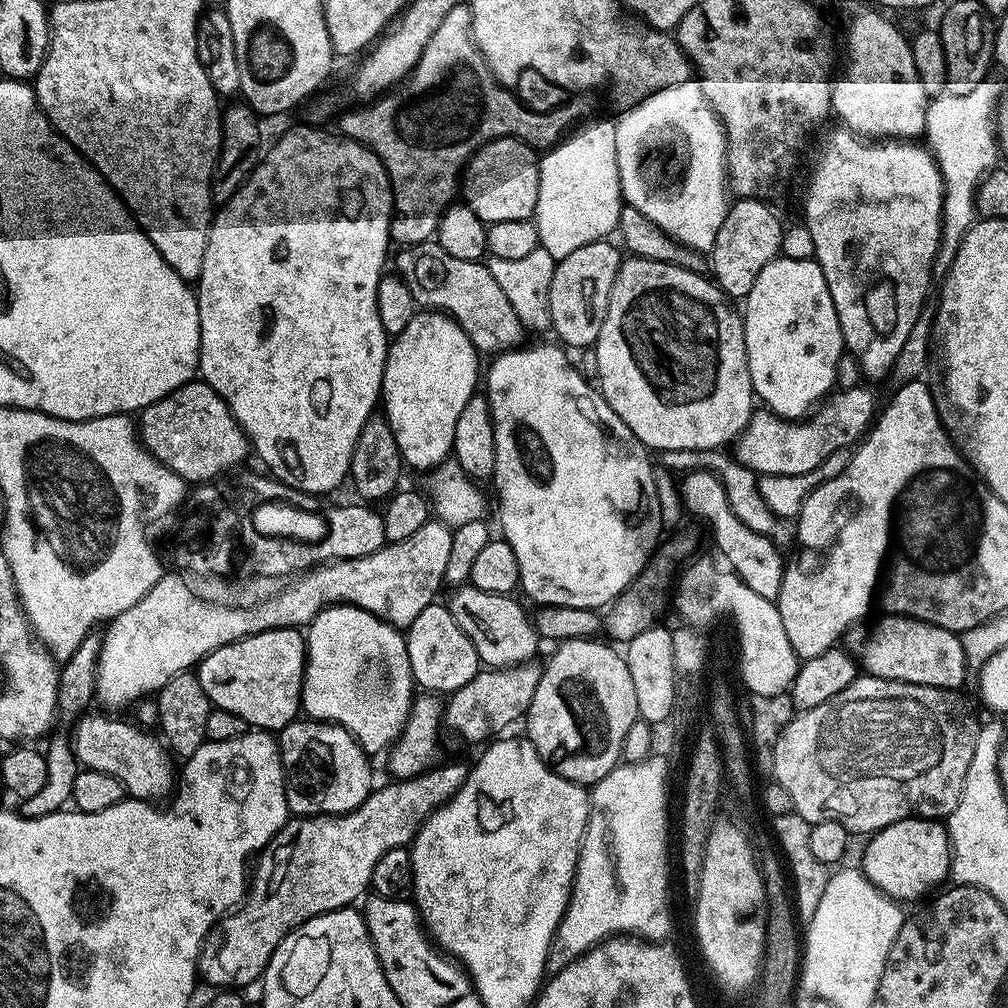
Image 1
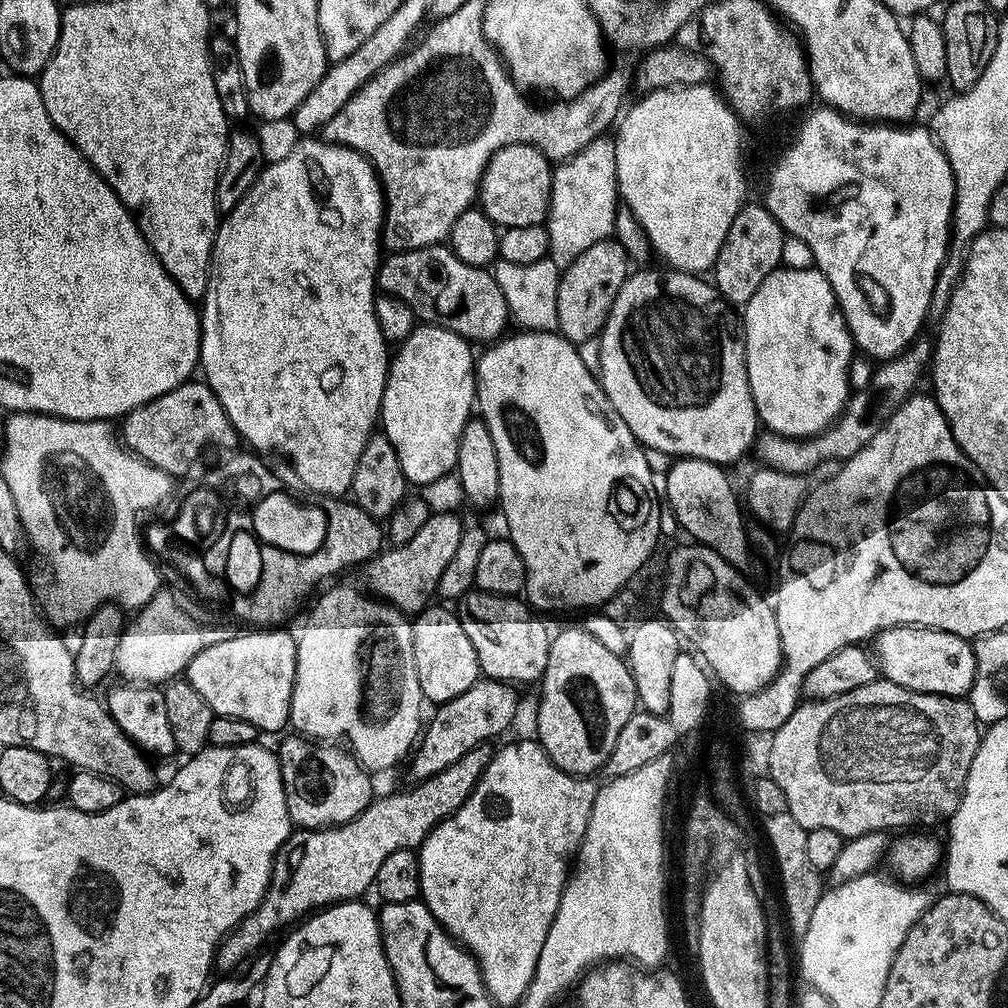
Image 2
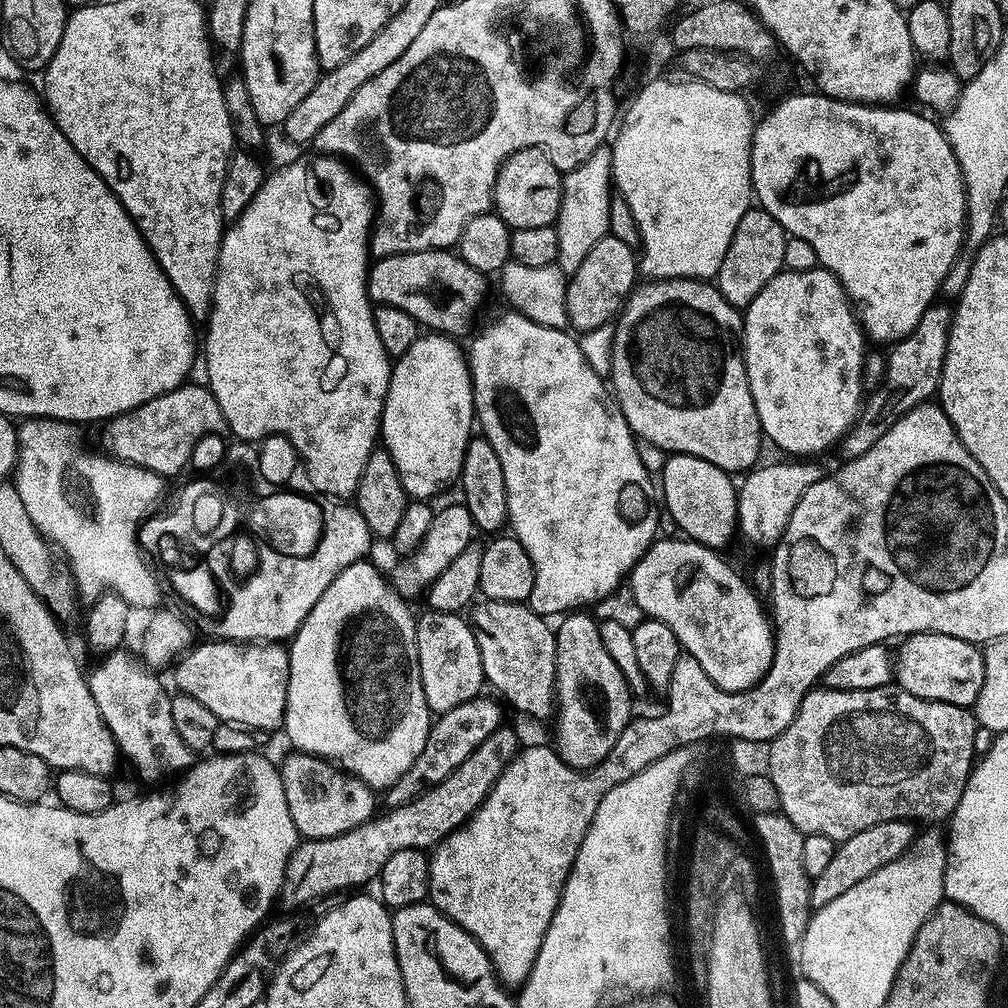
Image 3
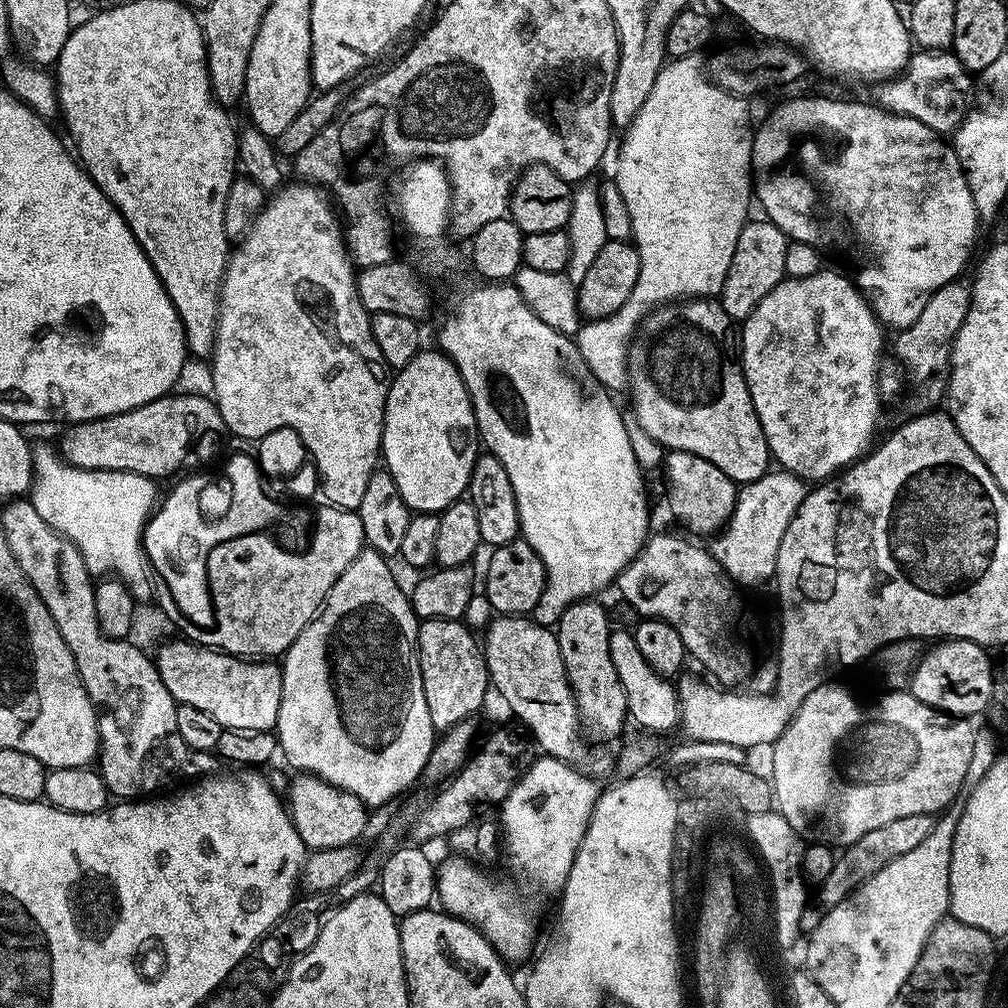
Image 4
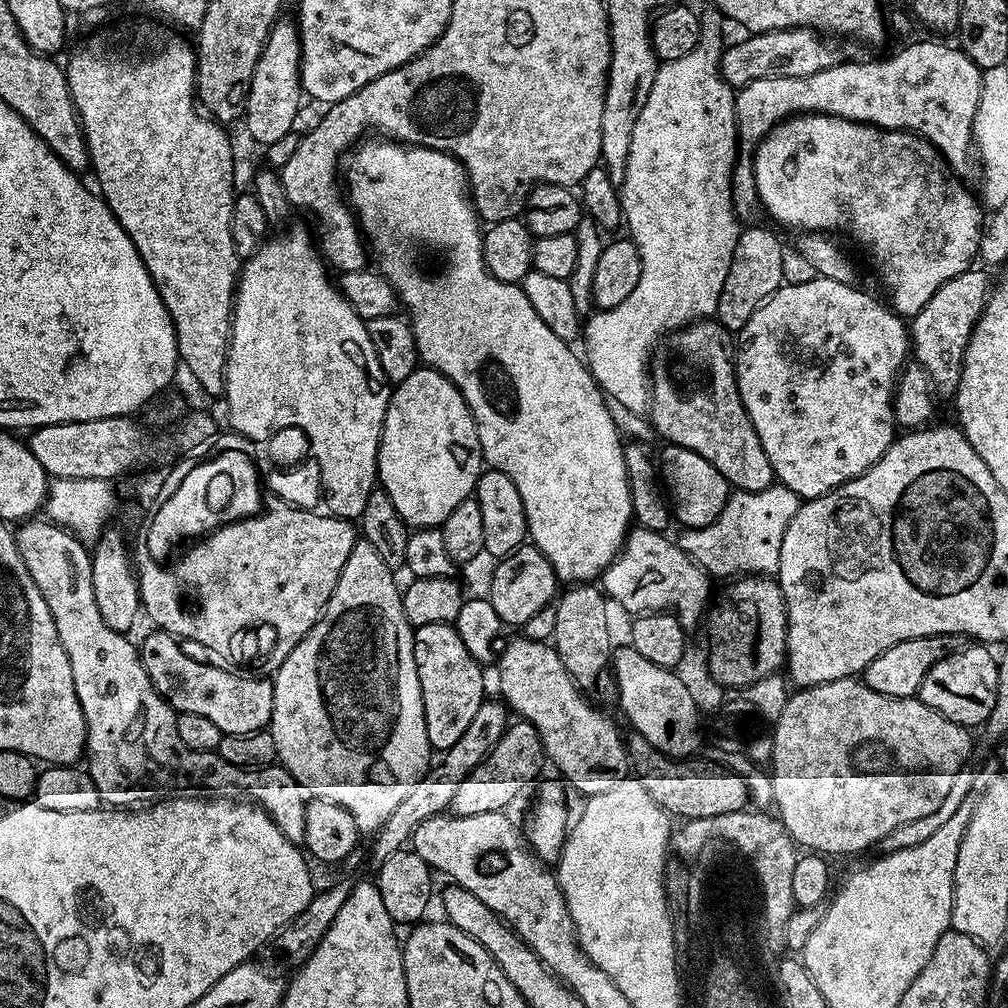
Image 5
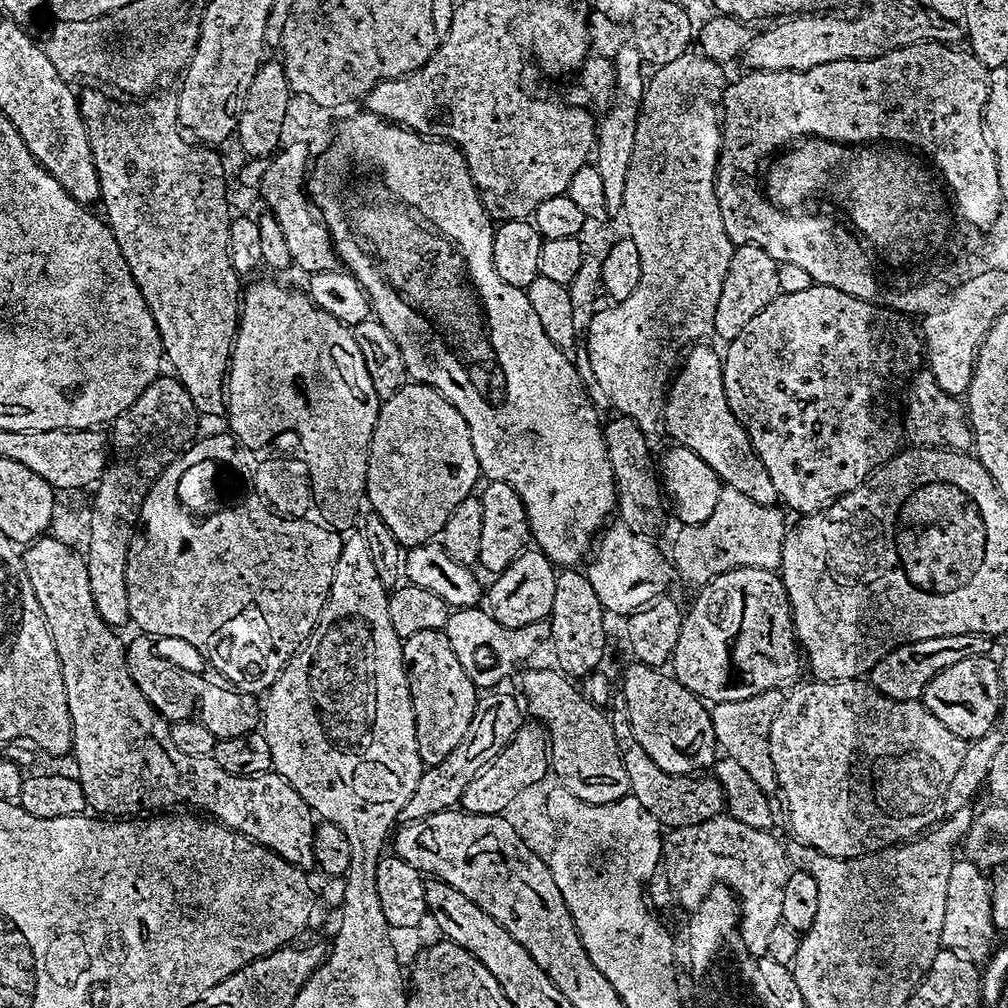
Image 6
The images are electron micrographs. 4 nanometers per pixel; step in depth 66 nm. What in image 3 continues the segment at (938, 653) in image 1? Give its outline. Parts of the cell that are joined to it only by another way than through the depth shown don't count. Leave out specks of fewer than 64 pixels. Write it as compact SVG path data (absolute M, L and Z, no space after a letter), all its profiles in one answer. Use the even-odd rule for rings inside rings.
M916 632L899 644L894 652L894 680L899 687L923 700L973 707L983 682L983 654L977 645L937 632Z

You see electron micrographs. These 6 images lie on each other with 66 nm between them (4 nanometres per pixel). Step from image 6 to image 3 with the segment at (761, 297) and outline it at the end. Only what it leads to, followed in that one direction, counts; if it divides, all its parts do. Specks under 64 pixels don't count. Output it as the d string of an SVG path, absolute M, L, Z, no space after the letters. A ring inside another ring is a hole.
M753 206L746 214L742 214L742 222L738 222L730 248L726 250L726 256L722 258L722 266L714 278L714 283L726 298L726 302L730 302L738 310L747 308L748 303L758 294L758 290L762 290L762 286L766 286L766 282L770 282L770 278L777 276L784 268L787 241L788 236L783 226L763 208Z

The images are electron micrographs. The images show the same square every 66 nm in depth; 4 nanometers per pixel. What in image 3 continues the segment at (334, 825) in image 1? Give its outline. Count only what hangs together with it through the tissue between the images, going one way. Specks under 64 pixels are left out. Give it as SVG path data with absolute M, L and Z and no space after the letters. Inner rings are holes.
M501 726L474 750L474 754L470 754L470 758L466 758L466 762L462 762L462 766L458 766L458 770L454 770L454 774L438 782L438 786L415 796L406 806L381 811L346 834L321 840L305 839L297 843L284 871L279 903L284 903L288 908L300 908L311 900L320 900L343 888L359 889L356 888L359 884L367 880L375 881L379 877L390 854L411 848L428 850L439 844L449 833L463 828L471 820L473 812L498 782L517 748L515 734L507 726Z

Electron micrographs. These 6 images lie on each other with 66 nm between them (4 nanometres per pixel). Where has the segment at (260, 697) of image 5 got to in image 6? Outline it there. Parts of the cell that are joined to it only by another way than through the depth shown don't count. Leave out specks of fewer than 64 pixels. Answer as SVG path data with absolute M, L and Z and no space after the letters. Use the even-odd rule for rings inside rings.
M136 634L126 644L128 669L144 697L155 706L156 711L169 722L198 719L212 731L217 740L234 738L246 734L257 727L262 716L262 708L251 691L237 690L227 683L215 684L207 680L200 672L192 668L183 668L164 656L159 656L152 649L153 637L147 634Z

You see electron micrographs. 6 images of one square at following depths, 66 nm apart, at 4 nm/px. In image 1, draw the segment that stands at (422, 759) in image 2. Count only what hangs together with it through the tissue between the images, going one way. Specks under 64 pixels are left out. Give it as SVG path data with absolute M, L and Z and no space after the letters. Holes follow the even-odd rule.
M536 662L515 664L512 668L493 668L477 672L466 686L462 686L447 697L442 708L442 724L456 736L461 736L468 744L480 744L499 737L516 719L528 711L528 704L538 690L541 665Z

